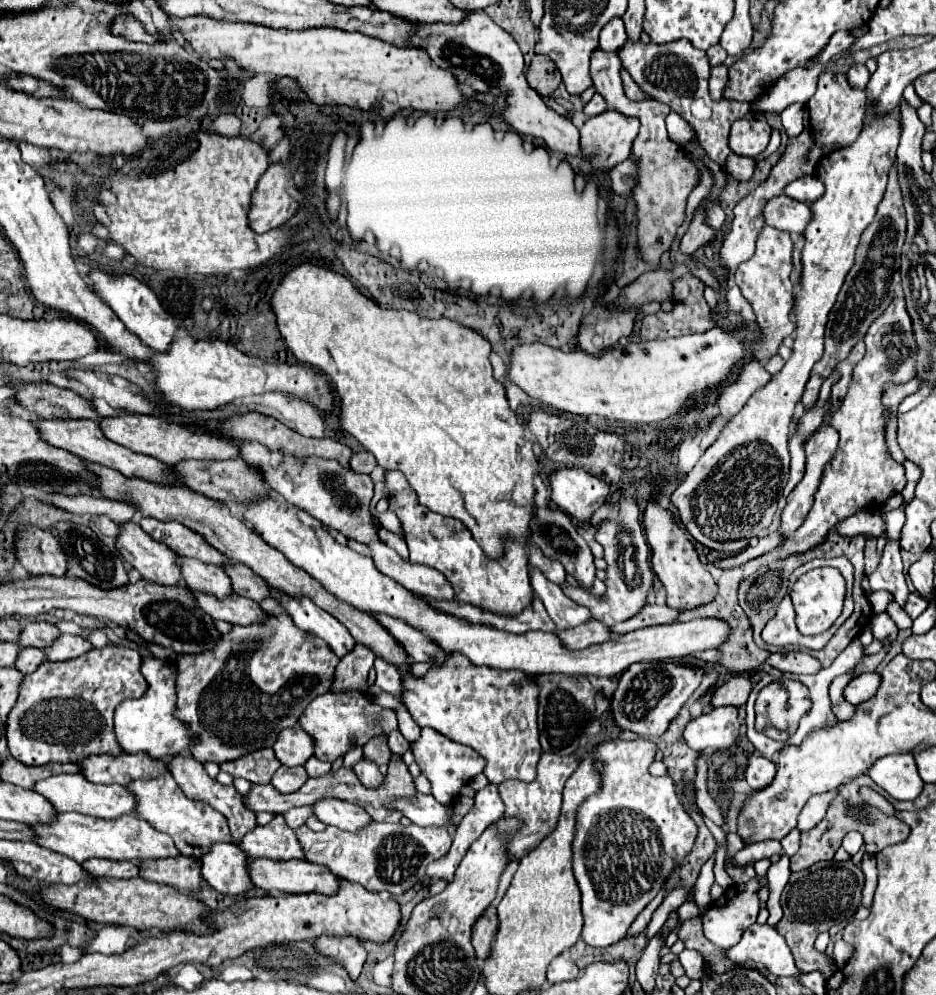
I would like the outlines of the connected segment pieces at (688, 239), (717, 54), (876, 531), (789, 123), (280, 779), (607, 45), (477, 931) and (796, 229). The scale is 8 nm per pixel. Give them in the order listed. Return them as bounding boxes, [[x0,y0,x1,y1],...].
[[680,205,716,255],[706,45,728,65],[838,513,886,537],[782,103,804,137],[270,765,308,793],[600,17,626,53],[472,905,496,961],[764,195,808,233]]

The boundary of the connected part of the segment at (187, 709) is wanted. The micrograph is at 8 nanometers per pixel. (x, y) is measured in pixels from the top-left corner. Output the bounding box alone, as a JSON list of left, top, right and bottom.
[174,613,340,765]

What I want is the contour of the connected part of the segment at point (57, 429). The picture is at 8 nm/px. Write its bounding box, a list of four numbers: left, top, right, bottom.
[30,417,176,485]

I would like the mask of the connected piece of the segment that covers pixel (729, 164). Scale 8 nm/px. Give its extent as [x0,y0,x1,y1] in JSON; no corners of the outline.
[722,153,756,181]

